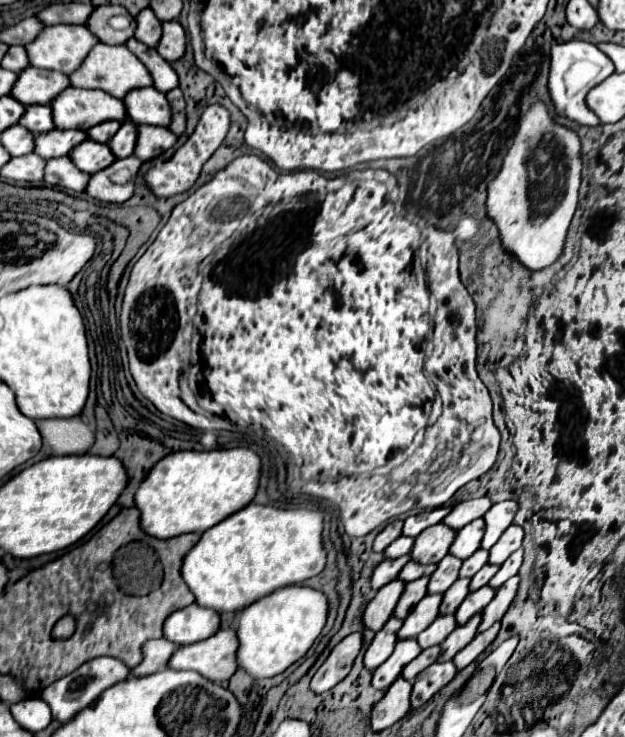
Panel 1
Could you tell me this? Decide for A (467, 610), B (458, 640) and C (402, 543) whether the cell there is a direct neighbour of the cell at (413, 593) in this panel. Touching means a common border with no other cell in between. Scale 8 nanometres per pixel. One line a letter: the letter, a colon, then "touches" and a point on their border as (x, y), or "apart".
A: apart
B: apart
C: apart

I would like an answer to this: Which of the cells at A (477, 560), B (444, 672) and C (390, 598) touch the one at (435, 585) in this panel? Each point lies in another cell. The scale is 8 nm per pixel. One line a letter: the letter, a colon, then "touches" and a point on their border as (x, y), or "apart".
A: touches (460, 568)
B: apart
C: apart

